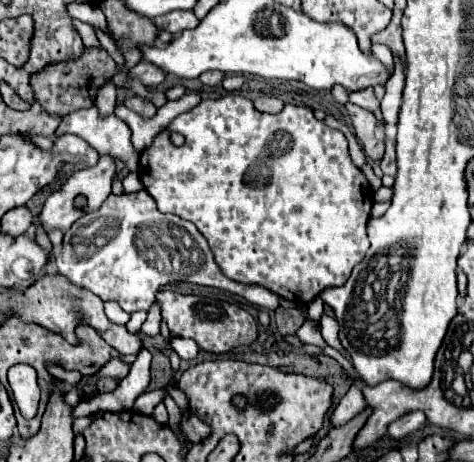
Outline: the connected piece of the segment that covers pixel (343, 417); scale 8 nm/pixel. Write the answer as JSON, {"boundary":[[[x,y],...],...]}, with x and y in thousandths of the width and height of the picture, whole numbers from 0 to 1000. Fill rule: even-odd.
{"boundary":[[[747,831],[734,853],[717,866],[717,874],[705,883],[705,892],[696,896],[696,913],[700,922],[722,922],[734,909],[743,909],[751,896],[759,896],[759,887],[772,883],[772,874],[764,870],[764,848],[755,844],[755,835]]]}

